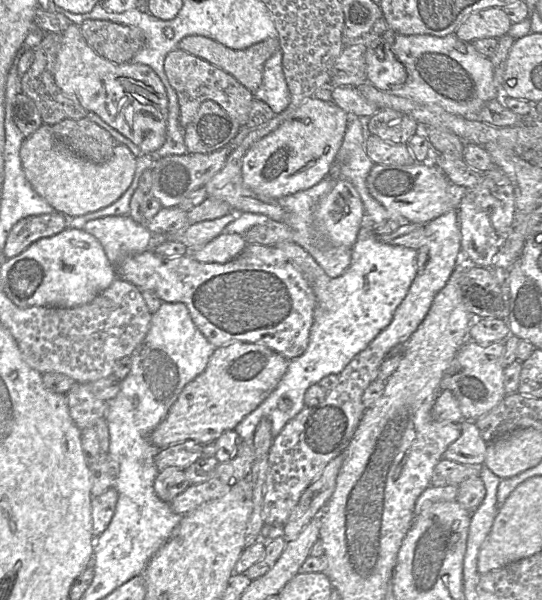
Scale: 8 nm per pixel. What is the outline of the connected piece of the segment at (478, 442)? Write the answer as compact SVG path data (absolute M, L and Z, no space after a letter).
M471 420L460 422L461 433L443 454L444 458L462 464L483 464L487 443L483 440L477 425Z

